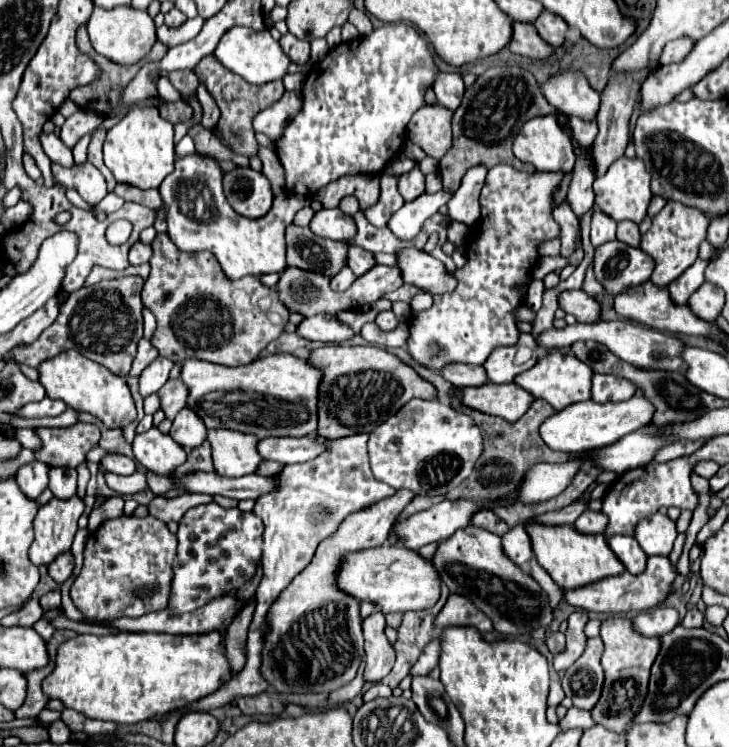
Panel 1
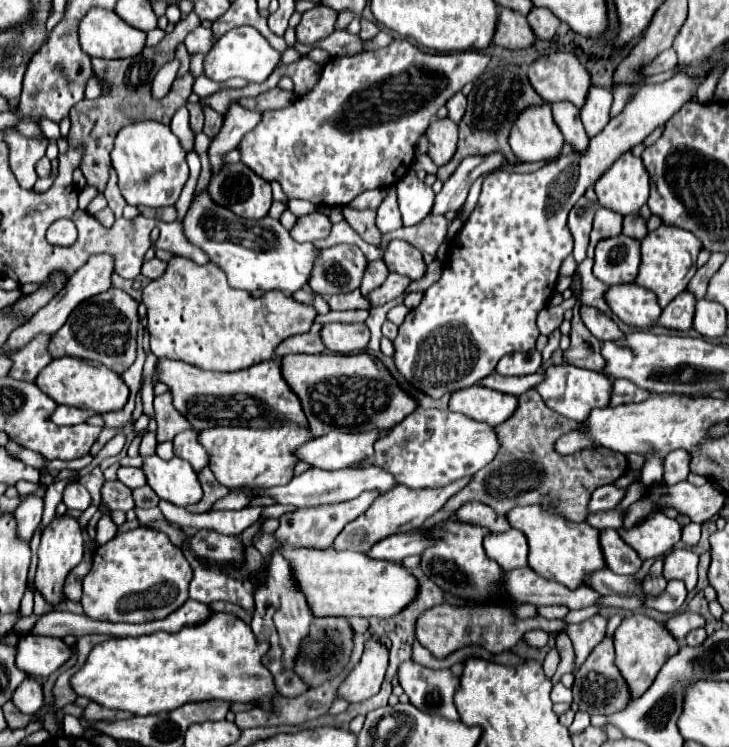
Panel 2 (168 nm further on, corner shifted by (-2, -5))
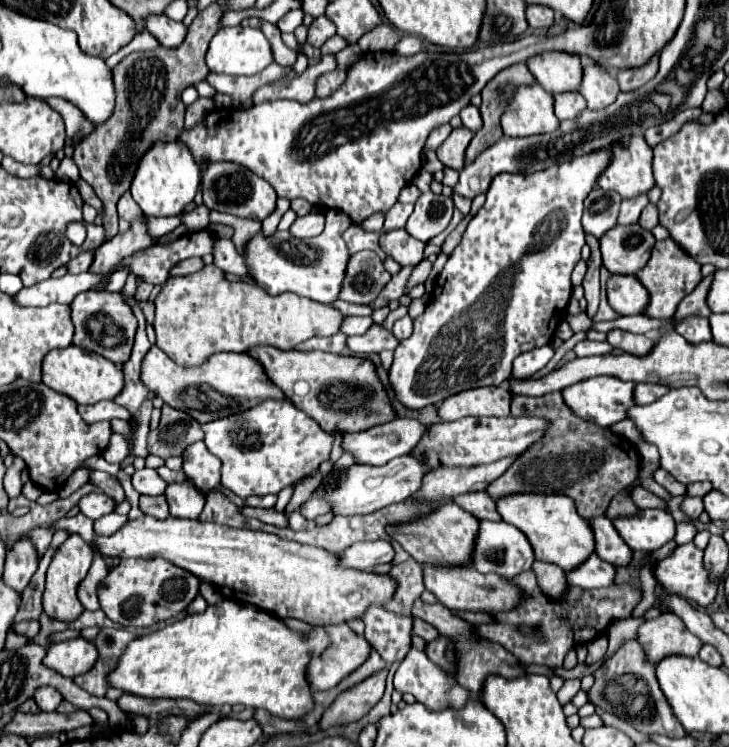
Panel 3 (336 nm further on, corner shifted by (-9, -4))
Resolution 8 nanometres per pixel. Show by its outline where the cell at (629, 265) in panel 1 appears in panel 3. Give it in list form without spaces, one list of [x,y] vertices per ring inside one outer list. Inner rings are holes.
[[[633,223],[613,227],[599,239],[599,243],[603,265],[609,273],[635,275],[649,261],[655,237],[639,223]]]

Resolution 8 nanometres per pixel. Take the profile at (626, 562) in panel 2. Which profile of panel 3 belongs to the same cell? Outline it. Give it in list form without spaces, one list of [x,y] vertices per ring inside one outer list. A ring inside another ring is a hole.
[[[609,517],[599,519],[587,519],[587,523],[593,529],[595,535],[595,553],[605,559],[611,565],[629,565],[631,563],[631,549],[623,539],[619,539],[619,533],[615,531]]]

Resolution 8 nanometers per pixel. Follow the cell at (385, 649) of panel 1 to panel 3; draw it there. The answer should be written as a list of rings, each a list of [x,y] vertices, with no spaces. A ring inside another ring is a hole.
[[[379,671],[373,677],[365,679],[363,683],[347,689],[341,693],[331,707],[323,713],[319,721],[319,729],[325,731],[331,725],[347,725],[353,721],[359,721],[363,715],[369,713],[369,709],[379,703],[385,691],[385,677],[387,671]]]

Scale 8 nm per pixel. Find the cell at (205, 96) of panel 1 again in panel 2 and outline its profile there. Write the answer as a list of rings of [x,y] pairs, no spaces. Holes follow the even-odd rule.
[[[238,26],[230,32],[226,32],[214,46],[212,50],[206,54],[204,58],[204,74],[210,80],[216,82],[224,82],[228,78],[244,78],[248,82],[266,82],[268,76],[274,72],[274,68],[280,64],[280,54],[276,50],[270,48],[270,44],[266,42],[266,38],[254,30],[252,26]]]

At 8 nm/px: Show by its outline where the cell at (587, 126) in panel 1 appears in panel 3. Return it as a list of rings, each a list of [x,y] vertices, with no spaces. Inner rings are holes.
[[[587,61],[583,67],[583,81],[579,85],[579,93],[587,99],[589,109],[603,109],[615,101],[619,85],[611,71]]]

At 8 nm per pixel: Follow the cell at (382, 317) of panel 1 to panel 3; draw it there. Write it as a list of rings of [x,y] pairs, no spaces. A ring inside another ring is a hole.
[[[405,315],[405,317],[401,317],[399,321],[395,321],[395,325],[393,325],[393,335],[401,341],[401,339],[407,339],[409,335],[411,335],[411,331],[413,331],[413,319],[409,317],[409,315]]]

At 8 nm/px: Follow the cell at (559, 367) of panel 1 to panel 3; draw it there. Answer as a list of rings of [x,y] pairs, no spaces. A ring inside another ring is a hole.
[[[591,377],[587,381],[579,381],[567,389],[563,389],[563,399],[567,401],[567,405],[583,419],[599,423],[601,427],[611,427],[623,419],[627,419],[627,411],[629,407],[635,405],[633,401],[633,389],[635,383],[633,381],[621,381],[615,377]]]

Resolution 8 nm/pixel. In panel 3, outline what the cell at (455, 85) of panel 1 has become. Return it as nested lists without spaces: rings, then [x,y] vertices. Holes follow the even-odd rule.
[[[467,105],[467,107],[461,111],[461,119],[463,119],[463,125],[465,125],[467,129],[471,129],[473,133],[479,131],[479,127],[483,125],[483,119],[481,119],[481,115],[479,115],[479,109],[473,107],[473,105]]]

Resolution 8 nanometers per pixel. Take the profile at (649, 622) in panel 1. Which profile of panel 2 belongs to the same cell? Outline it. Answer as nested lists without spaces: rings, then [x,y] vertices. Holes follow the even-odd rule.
[[[682,612],[676,616],[670,616],[668,620],[664,620],[664,628],[668,628],[668,632],[672,632],[674,640],[678,640],[680,644],[684,642],[686,634],[694,628],[704,626],[704,618],[696,612]]]

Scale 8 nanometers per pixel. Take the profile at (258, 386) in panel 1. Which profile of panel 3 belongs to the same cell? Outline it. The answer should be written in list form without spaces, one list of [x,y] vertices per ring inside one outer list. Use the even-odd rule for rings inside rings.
[[[153,345],[143,359],[139,379],[143,379],[143,385],[161,397],[165,405],[187,411],[201,425],[229,417],[231,413],[247,411],[267,397],[285,399],[283,391],[269,381],[263,367],[245,353],[219,353],[211,355],[203,367],[179,367],[157,345]]]

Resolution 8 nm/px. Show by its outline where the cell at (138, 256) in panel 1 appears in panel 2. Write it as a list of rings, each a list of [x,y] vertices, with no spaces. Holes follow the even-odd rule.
[[[152,258],[152,260],[146,260],[144,266],[142,266],[142,274],[148,276],[148,278],[158,278],[162,276],[166,270],[166,262],[158,260],[158,258]]]

